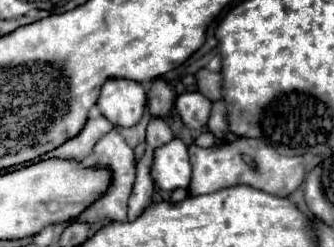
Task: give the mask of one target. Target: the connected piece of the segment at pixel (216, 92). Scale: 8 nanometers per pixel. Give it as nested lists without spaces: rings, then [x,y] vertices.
[[[200,68],[196,70],[196,84],[198,84],[198,92],[202,92],[208,100],[220,100],[222,98],[222,74],[220,72],[212,72],[208,68]]]

